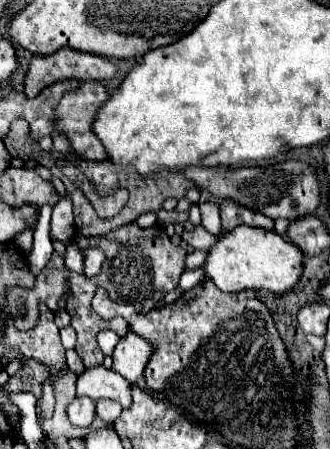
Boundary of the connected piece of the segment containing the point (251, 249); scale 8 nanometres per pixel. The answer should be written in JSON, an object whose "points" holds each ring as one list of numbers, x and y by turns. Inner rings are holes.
{"points":[[237,226,219,238,219,242,209,250,205,260,205,276,209,276,223,292,267,288,271,292,283,294,297,286,303,274,303,256,305,254,295,244,271,230]]}

